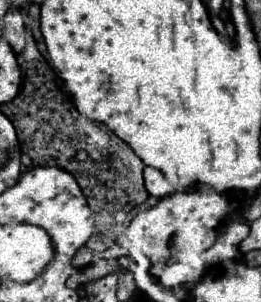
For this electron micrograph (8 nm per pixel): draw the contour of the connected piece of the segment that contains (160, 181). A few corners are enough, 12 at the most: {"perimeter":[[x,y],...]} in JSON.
{"perimeter":[[154,167],[144,169],[148,193],[162,199],[174,191]]}

